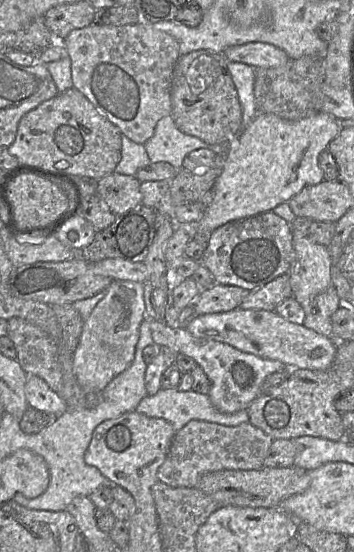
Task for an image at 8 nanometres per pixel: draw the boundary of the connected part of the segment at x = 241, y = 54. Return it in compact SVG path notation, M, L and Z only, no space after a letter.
M264 42L233 45L226 48L223 54L228 62L240 62L253 68L281 67L290 60L285 51Z

